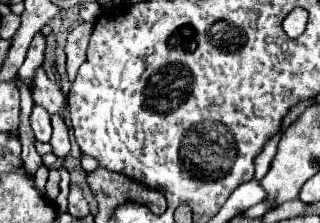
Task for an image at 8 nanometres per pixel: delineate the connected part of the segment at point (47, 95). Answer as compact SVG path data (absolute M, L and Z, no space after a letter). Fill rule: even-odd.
M43 66L37 68L37 76L33 76L31 92L33 92L33 102L47 108L49 114L55 114L55 112L63 114L65 98L61 94L61 88L57 86L57 82L47 78L47 72L45 72Z

